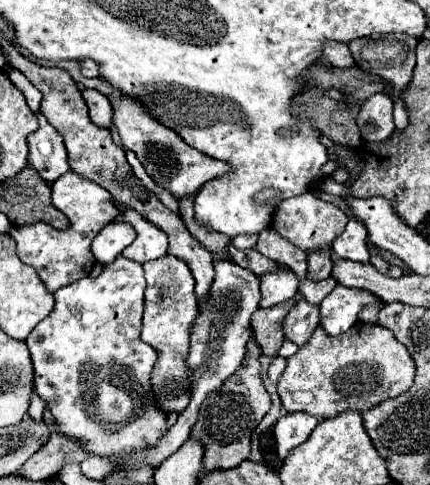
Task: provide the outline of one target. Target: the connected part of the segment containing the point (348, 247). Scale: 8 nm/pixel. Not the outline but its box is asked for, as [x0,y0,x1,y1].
[333,220,369,264]

